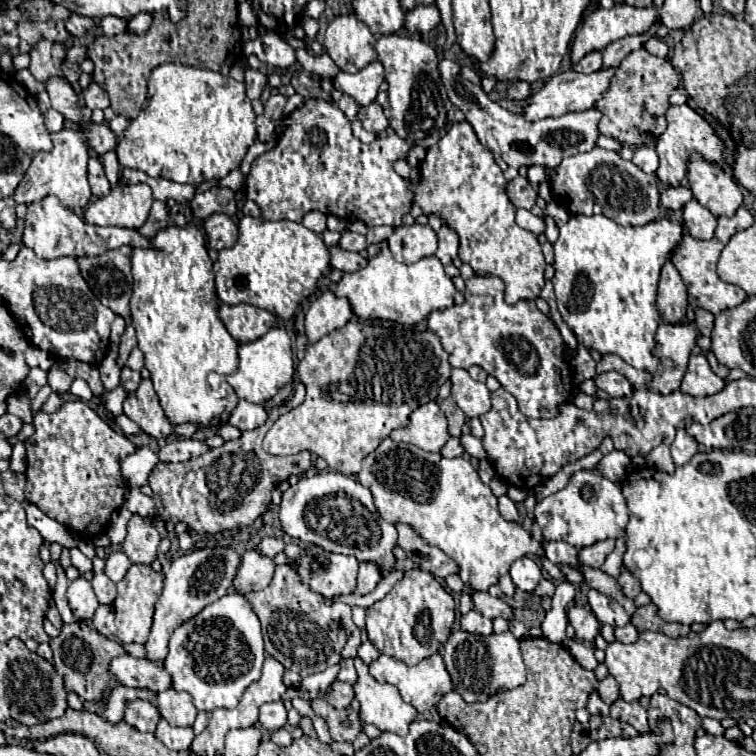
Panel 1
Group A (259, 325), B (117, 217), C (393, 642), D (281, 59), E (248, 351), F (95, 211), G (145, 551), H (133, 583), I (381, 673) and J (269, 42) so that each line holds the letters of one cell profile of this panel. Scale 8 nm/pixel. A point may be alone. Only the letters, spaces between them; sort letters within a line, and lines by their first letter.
A
B F
C
D J
E
G
H
I

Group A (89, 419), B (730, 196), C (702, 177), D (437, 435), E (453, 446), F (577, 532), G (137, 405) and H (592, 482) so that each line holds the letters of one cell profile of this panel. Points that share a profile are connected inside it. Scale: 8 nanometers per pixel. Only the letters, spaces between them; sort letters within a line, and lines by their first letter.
A
B C
D
E
F H
G

